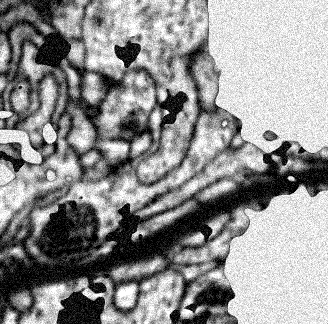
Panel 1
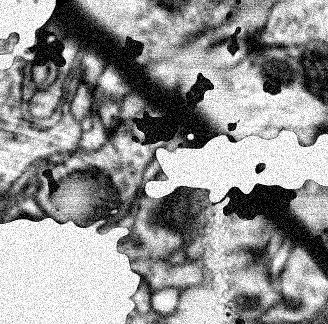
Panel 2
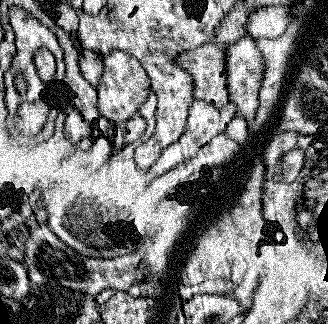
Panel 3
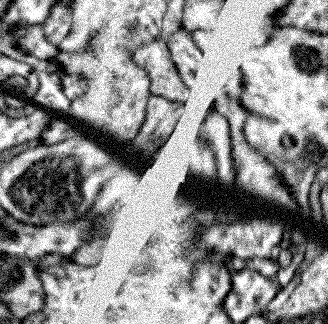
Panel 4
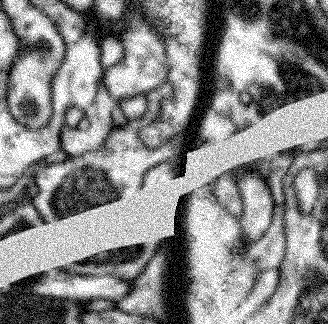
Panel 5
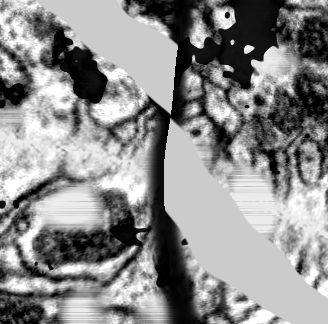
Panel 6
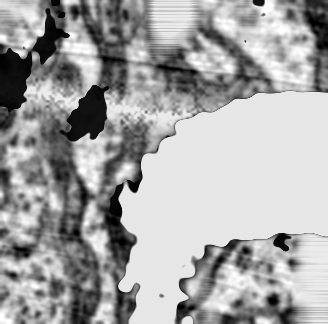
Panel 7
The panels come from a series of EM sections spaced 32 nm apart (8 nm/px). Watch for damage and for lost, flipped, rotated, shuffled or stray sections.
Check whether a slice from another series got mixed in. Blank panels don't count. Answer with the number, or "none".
7

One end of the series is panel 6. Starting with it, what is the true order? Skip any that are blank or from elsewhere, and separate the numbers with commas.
6, 5, 4, 3, 2, 1

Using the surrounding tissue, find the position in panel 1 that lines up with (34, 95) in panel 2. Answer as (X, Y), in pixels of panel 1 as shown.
(16, 123)

